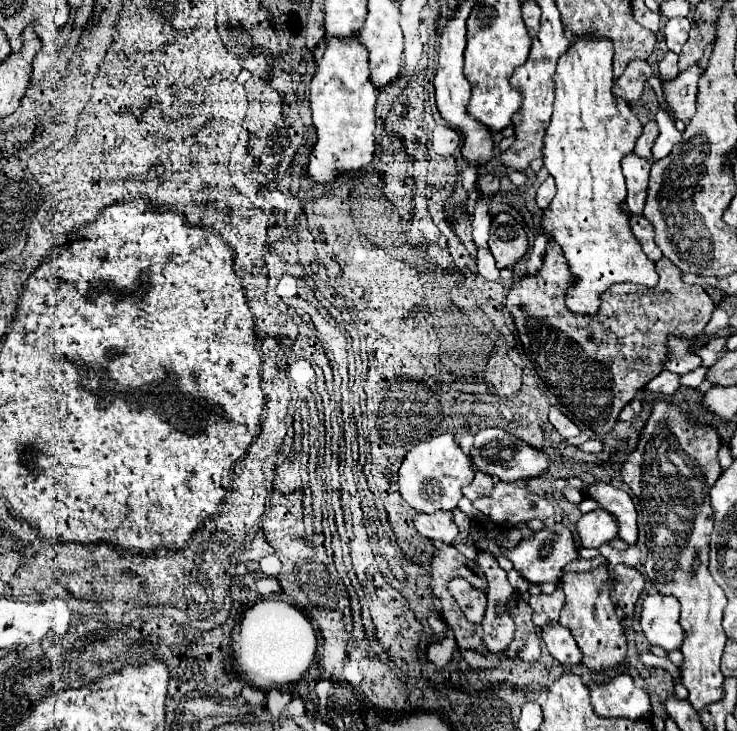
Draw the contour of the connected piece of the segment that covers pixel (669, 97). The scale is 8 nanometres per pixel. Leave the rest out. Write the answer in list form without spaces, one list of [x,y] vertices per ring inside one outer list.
[[[692,66],[686,72],[678,74],[674,80],[664,82],[662,90],[664,90],[664,100],[666,106],[664,112],[670,114],[672,118],[680,118],[680,120],[690,120],[694,116],[696,110],[696,94],[698,94],[698,78],[702,74],[702,68]]]

